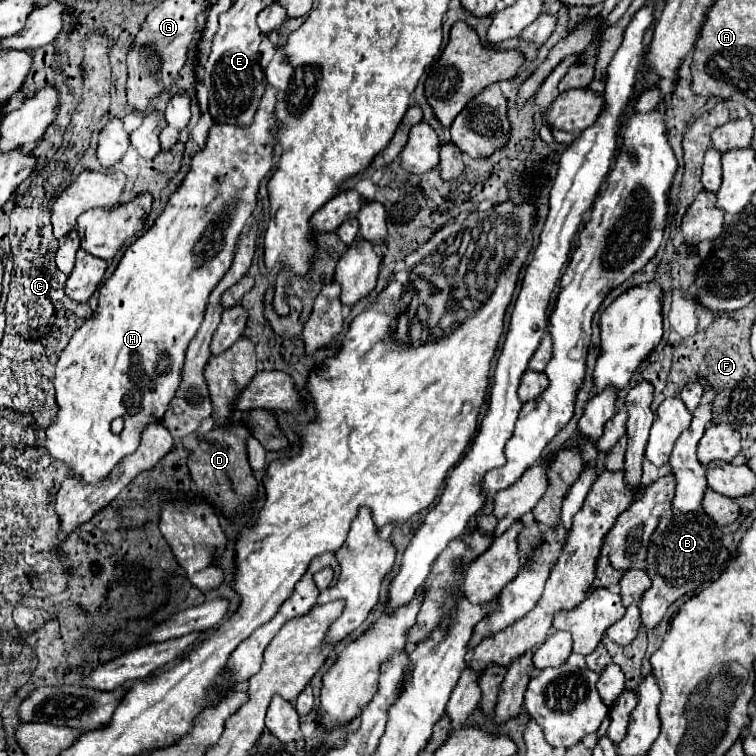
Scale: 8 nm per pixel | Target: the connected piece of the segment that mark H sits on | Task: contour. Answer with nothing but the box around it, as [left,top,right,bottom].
[46,86,278,482]

